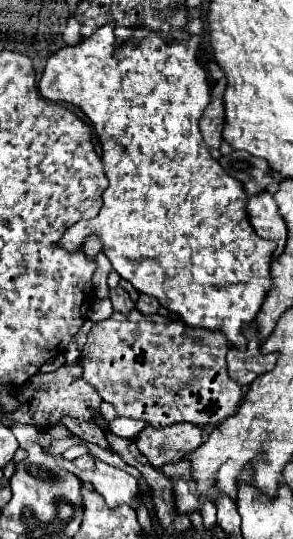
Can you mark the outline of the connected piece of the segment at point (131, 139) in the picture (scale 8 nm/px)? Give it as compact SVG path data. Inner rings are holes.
M113 24L99 28L79 46L65 46L55 52L39 80L39 94L51 102L67 102L77 106L95 130L101 142L101 162L109 188L105 202L93 220L79 220L59 246L67 252L77 252L87 236L95 234L101 240L103 254L123 280L129 280L135 290L159 300L169 312L177 314L185 326L221 330L231 348L245 350L247 342L241 328L257 316L271 284L271 256L277 244L263 240L251 228L243 204L247 194L223 172L217 160L211 158L199 132L199 118L211 101L206 71L197 60L199 36L165 44L157 32L151 32L135 48L133 42L115 48Z

